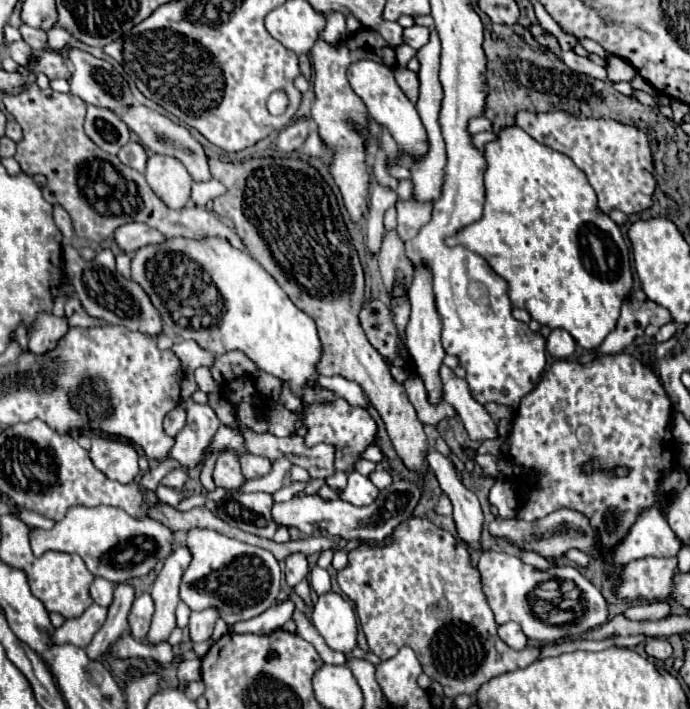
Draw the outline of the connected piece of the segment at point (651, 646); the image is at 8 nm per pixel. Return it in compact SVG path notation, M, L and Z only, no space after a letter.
M648 639L646 641L646 653L654 659L666 661L668 657L672 657L672 645L666 639Z

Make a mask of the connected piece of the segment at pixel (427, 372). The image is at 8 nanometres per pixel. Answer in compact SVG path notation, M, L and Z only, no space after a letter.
M416 271L412 279L412 291L410 291L410 303L412 303L412 313L410 313L410 323L406 327L406 345L408 353L414 365L414 371L426 385L426 395L430 405L438 405L442 401L442 381L440 381L440 367L444 359L444 349L440 343L440 317L436 315L436 307L432 307L432 291L428 291L428 275L424 271Z

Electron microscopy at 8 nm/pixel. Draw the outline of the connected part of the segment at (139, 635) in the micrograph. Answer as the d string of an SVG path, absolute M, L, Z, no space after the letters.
M142 593L134 599L134 605L130 609L128 615L128 625L132 631L132 637L136 639L144 639L148 629L150 629L150 619L154 615L154 601L150 597L150 593Z

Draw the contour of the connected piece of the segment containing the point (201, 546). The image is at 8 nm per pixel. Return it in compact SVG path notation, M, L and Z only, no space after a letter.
M200 527L188 531L186 547L192 555L192 561L182 577L180 599L192 611L216 607L220 611L220 617L228 625L232 625L252 619L276 603L282 573L278 561L270 551Z

